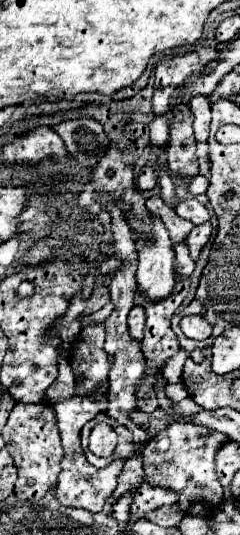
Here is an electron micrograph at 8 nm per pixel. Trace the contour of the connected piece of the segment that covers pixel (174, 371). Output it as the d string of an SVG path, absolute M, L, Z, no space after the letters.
M178 349L174 357L170 357L166 363L164 363L164 369L162 369L162 375L168 383L180 383L180 375L182 375L182 365L184 361L188 359L188 351L186 349Z

